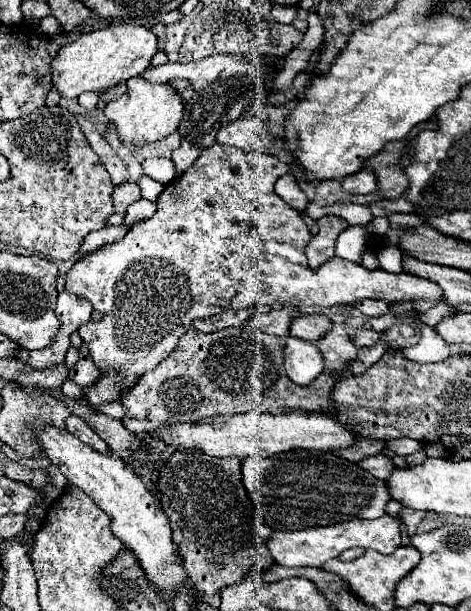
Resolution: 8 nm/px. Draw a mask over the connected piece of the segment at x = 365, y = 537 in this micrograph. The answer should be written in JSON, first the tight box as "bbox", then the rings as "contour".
{"bbox":[266,514,400,568],"contour":[[[384,514],[376,520],[350,520],[336,526],[324,528],[304,528],[300,532],[274,532],[266,542],[272,558],[280,566],[316,566],[320,568],[332,558],[338,558],[340,552],[350,548],[372,548],[380,554],[392,554],[400,546],[400,518]]]}

